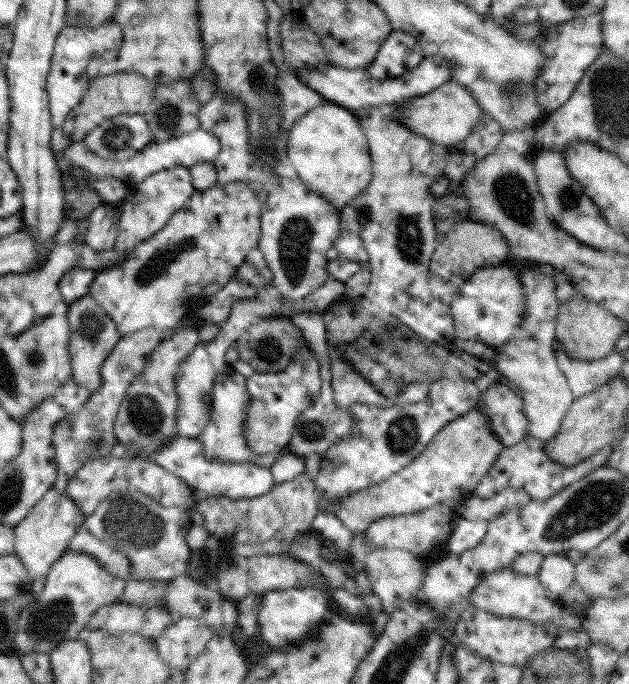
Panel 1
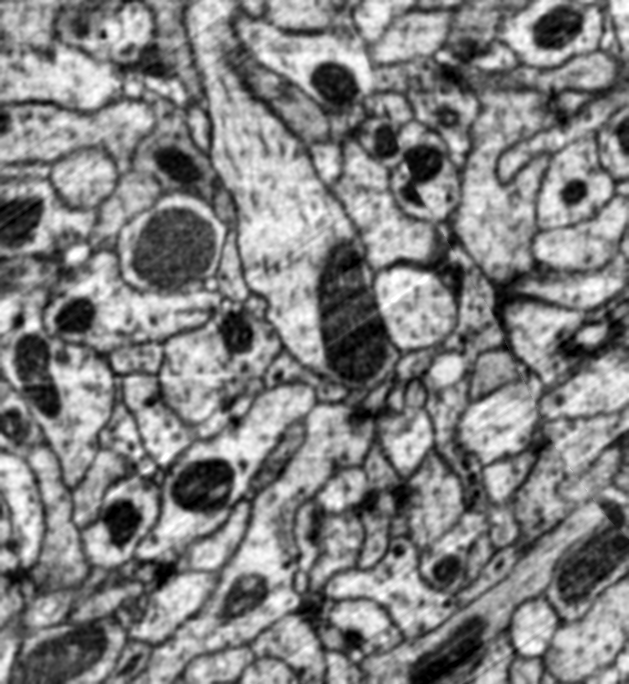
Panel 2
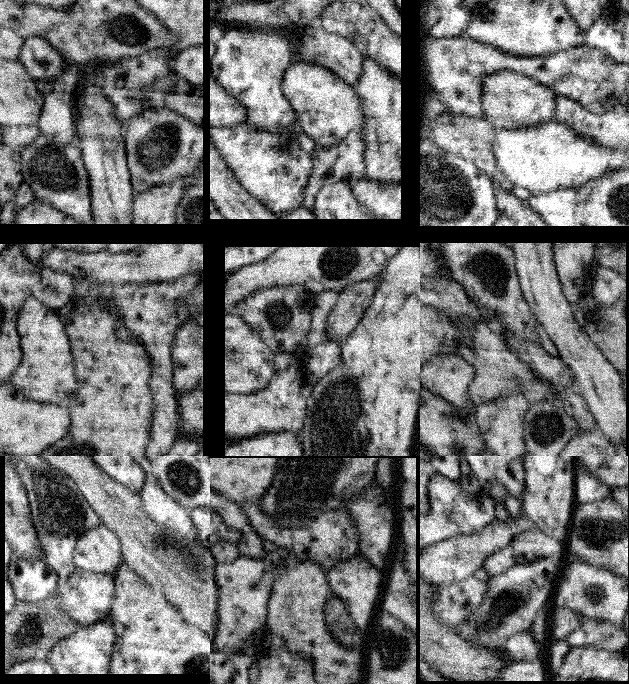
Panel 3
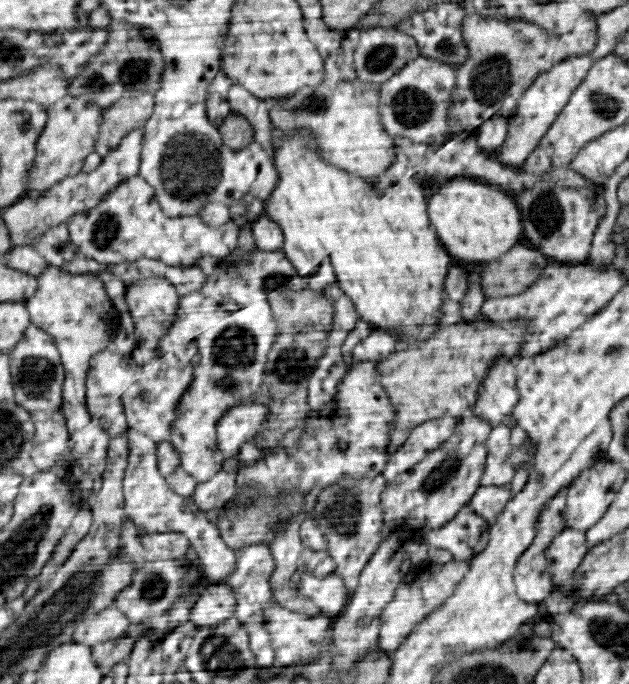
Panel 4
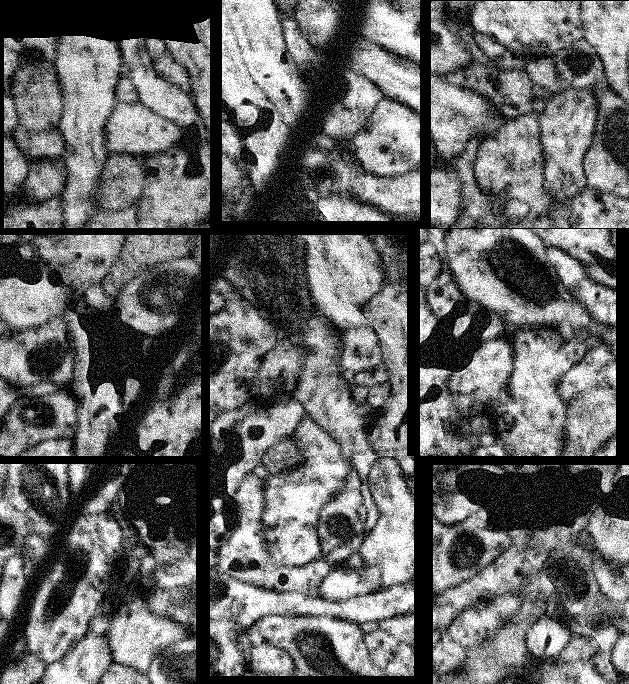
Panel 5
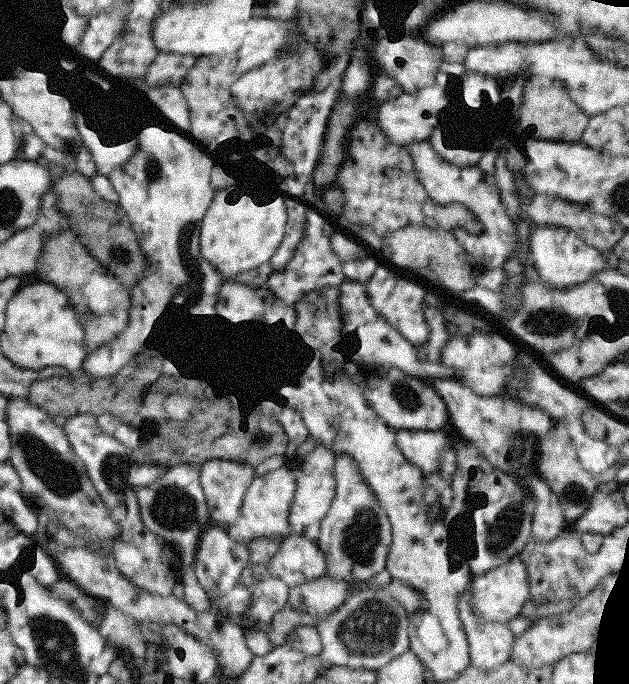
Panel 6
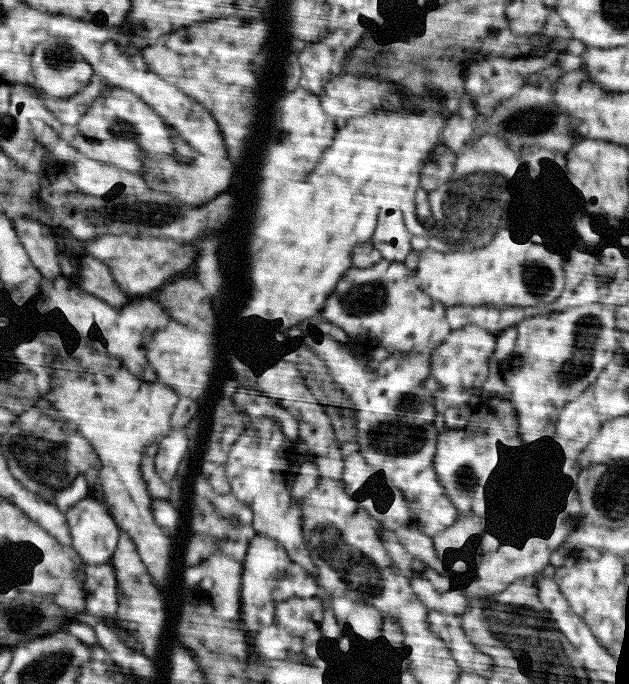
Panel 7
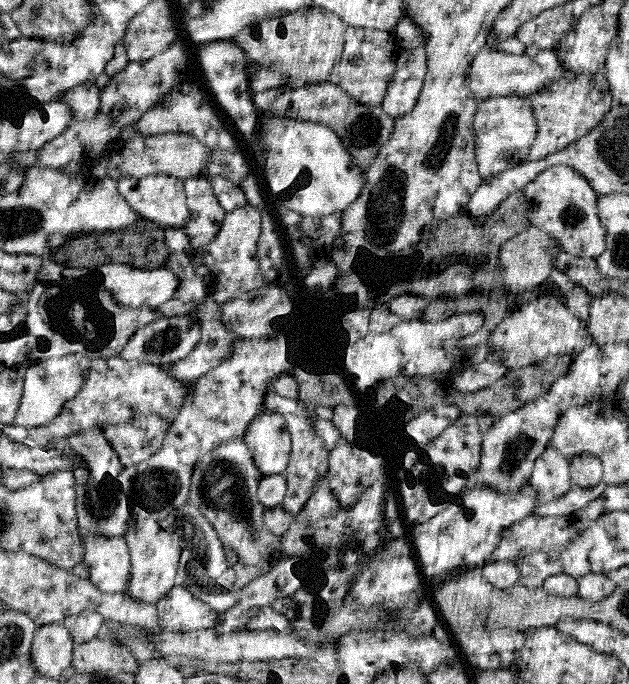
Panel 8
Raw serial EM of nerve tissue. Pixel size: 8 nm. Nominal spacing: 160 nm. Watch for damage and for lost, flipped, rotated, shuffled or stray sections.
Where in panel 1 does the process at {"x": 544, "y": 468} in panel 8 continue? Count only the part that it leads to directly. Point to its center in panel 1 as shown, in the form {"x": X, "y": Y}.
{"x": 526, "y": 466}

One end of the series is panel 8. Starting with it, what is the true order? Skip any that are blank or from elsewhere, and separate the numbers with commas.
8, 6, 1, 5, 3, 2, 7, 4

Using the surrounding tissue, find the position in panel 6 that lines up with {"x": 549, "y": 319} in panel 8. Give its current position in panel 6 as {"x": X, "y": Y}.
{"x": 21, "y": 314}

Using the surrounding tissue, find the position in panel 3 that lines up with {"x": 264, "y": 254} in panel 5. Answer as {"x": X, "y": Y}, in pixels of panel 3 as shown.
{"x": 352, "y": 437}

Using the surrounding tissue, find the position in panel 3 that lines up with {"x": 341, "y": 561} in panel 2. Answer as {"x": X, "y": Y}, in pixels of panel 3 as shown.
{"x": 495, "y": 488}

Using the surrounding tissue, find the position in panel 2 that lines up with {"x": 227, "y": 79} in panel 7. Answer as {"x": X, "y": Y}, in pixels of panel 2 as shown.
{"x": 486, "y": 125}

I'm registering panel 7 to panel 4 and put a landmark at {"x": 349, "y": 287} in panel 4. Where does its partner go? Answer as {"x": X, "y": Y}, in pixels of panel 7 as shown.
{"x": 294, "y": 329}

